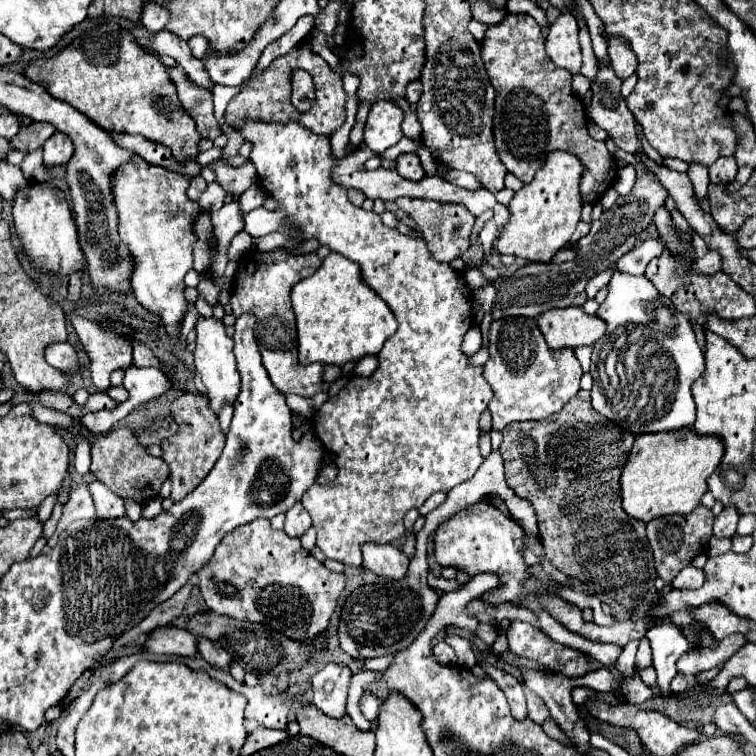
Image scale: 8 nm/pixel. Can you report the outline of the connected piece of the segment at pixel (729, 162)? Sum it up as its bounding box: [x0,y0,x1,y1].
[710,158,736,182]

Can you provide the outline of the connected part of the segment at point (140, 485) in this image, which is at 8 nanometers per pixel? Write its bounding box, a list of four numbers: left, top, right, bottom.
[90,428,168,502]

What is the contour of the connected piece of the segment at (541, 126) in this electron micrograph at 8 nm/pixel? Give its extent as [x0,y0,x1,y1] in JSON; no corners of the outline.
[482,14,616,202]

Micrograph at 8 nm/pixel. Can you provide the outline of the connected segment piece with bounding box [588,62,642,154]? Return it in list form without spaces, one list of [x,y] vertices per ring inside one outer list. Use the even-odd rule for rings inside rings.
[[[598,62],[598,74],[590,82],[592,102],[588,116],[602,130],[606,130],[624,152],[636,154],[642,150],[636,138],[636,120],[620,94],[620,86],[622,80],[616,76],[612,66]]]

